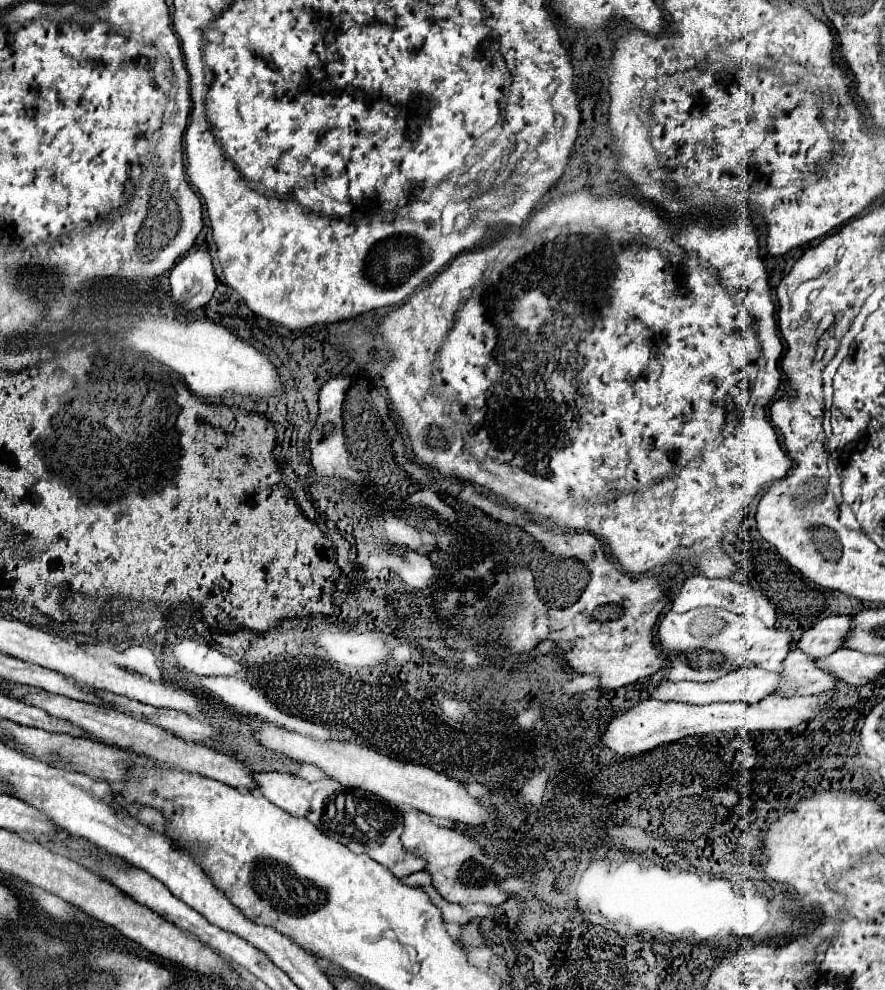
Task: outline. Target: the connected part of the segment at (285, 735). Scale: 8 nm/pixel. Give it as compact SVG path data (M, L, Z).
M243 714L243 720L245 720L245 724L249 724L251 736L259 744L263 744L265 748L269 748L273 752L279 752L279 754L285 754L295 762L311 764L311 766L323 770L329 778L335 778L339 784L347 786L347 788L357 788L357 790L363 790L363 792L371 792L371 794L379 796L381 800L385 800L387 804L391 804L393 808L409 806L409 808L427 812L435 818L463 822L467 826L485 824L487 820L493 818L487 810L483 810L479 806L479 802L475 798L469 796L469 792L465 790L463 784L459 784L457 780L441 774L441 772L435 772L427 766L401 762L401 760L383 756L383 754L379 754L371 748L365 748L365 746L353 744L353 742L313 740L309 736L287 730L279 724L261 720L257 716L245 716Z

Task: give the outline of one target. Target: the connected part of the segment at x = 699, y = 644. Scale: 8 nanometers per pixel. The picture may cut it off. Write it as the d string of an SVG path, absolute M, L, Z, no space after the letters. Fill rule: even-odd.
M697 608L685 614L667 612L657 628L661 654L669 664L667 680L709 682L725 676L739 666L759 666L765 670L781 670L789 654L791 634L767 628L759 618L737 616L721 608Z

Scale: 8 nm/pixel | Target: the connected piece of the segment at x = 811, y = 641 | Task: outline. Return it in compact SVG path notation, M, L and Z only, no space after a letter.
M849 616L823 618L801 634L801 638L797 640L797 648L813 658L829 656L831 652L841 648L849 630L851 630Z

